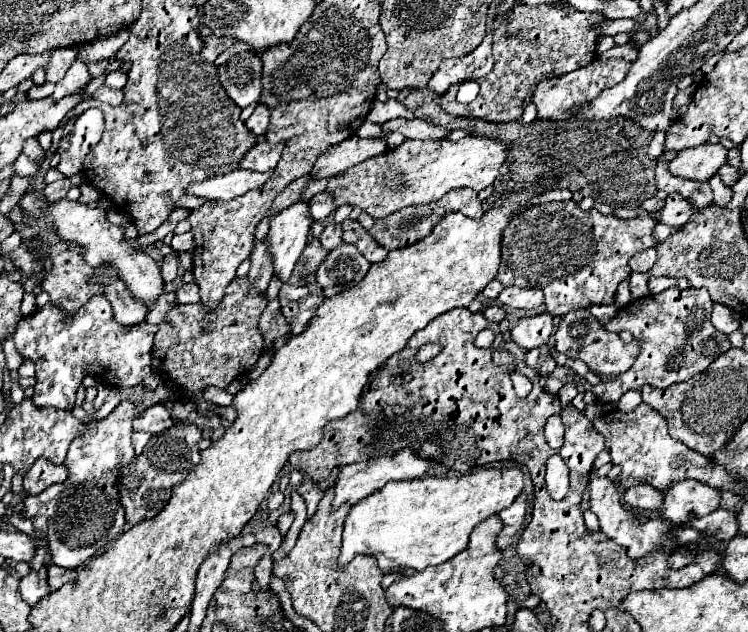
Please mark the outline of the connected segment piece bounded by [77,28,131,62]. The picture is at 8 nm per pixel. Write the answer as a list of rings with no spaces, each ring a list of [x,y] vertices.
[[[125,28],[123,32],[117,32],[109,38],[99,38],[93,44],[87,44],[83,48],[79,48],[79,56],[83,62],[95,62],[95,60],[103,60],[103,58],[113,58],[115,52],[127,42],[131,34],[131,28]]]

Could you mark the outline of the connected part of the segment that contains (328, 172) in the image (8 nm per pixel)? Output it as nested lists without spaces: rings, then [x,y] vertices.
[[[353,136],[353,138],[347,138],[345,142],[333,144],[327,150],[323,150],[319,160],[313,164],[309,176],[313,180],[331,178],[375,154],[383,154],[383,152],[387,152],[387,144],[383,138]]]

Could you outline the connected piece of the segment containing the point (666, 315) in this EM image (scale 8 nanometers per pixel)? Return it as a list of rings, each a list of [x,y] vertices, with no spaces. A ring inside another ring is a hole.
[[[671,286],[659,294],[631,300],[627,306],[623,306],[619,314],[611,318],[611,322],[607,322],[603,328],[609,332],[629,330],[635,338],[643,340],[643,350],[631,370],[609,382],[599,382],[597,386],[593,386],[597,398],[605,402],[617,402],[625,392],[641,390],[643,384],[667,388],[675,382],[685,382],[703,372],[715,358],[731,348],[727,336],[713,328],[709,320],[711,312],[713,300],[707,290],[681,290],[677,286]]]

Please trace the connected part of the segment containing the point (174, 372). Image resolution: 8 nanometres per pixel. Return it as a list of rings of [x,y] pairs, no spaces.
[[[235,278],[235,282],[227,288],[223,306],[219,306],[219,310],[211,310],[211,314],[203,310],[201,302],[175,306],[155,336],[155,370],[167,382],[175,382],[183,392],[195,394],[199,414],[213,410],[215,406],[203,400],[203,386],[211,384],[225,390],[235,378],[245,376],[263,354],[263,336],[257,328],[263,306],[267,306],[267,298],[255,294],[255,288],[247,282],[247,278]]]

